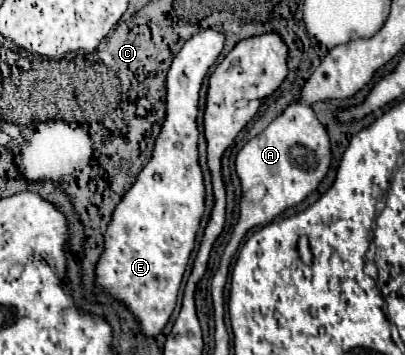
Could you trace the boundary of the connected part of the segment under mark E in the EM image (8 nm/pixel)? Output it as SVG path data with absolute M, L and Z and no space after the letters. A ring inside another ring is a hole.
M206 29L190 37L180 53L174 57L172 67L166 77L168 95L166 95L166 121L162 125L160 137L156 139L154 153L148 161L148 165L138 173L136 183L130 187L130 191L122 197L120 205L116 207L112 221L108 225L106 237L104 237L104 253L96 267L98 277L98 289L108 291L116 295L120 301L128 303L134 311L136 319L142 325L142 333L156 337L164 325L168 323L182 277L186 273L190 255L194 251L196 235L200 229L200 221L204 215L204 201L206 201L206 187L204 187L204 175L198 159L198 101L200 101L200 87L204 77L208 75L210 67L216 63L218 55L224 49L224 33L216 29Z

